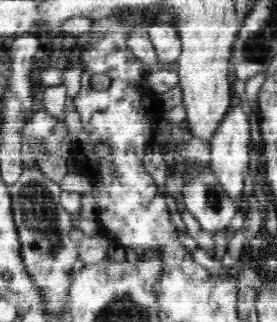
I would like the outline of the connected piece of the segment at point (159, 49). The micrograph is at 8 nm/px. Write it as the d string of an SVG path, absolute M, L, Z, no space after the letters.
M168 23L155 24L149 31L150 39L152 40L159 65L164 68L164 65L176 63L181 54L181 41L174 28L174 24Z

